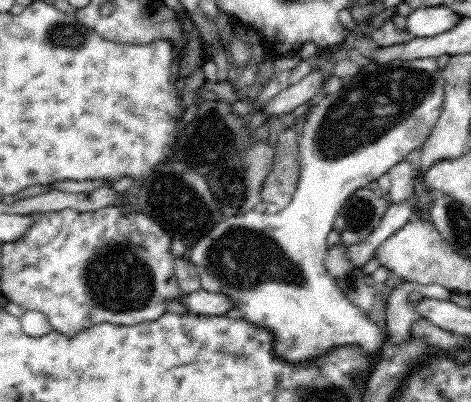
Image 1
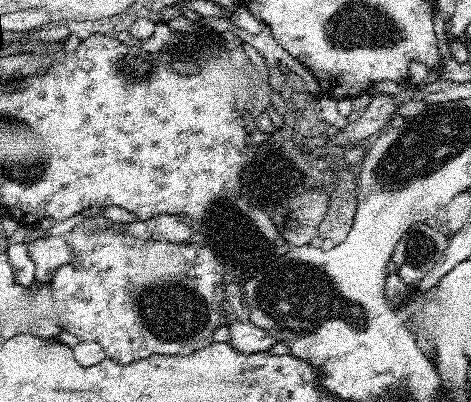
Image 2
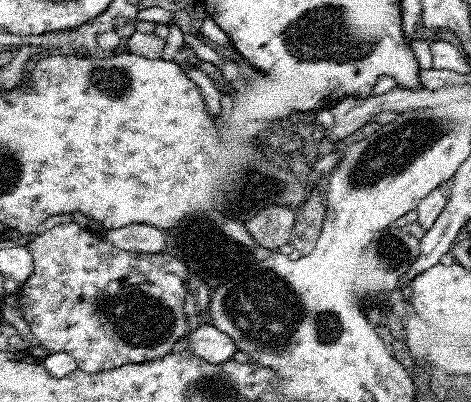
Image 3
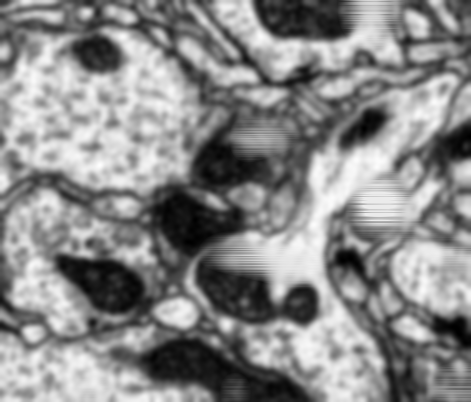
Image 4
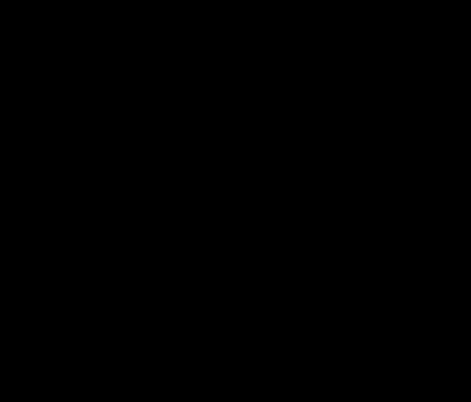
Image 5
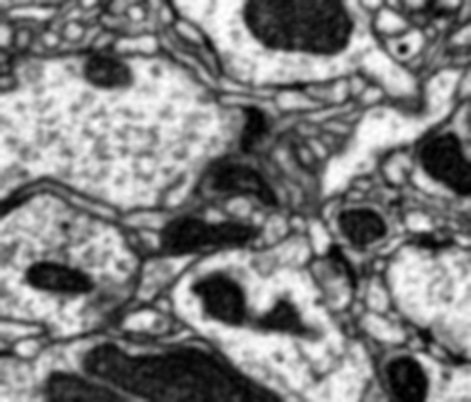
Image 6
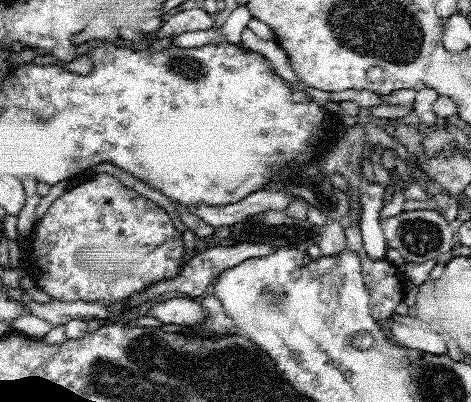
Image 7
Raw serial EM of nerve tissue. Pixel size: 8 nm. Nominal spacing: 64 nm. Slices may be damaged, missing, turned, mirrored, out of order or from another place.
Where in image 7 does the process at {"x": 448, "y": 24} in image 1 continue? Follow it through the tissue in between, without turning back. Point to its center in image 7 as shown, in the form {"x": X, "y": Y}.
{"x": 459, "y": 35}

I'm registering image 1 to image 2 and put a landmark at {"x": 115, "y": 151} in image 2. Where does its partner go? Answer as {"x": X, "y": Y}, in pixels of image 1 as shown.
{"x": 57, "y": 122}

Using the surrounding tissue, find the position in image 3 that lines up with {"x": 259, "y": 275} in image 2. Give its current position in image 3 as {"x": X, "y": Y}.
{"x": 227, "y": 282}

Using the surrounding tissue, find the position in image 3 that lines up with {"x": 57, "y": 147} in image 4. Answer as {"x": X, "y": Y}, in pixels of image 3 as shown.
{"x": 83, "y": 179}

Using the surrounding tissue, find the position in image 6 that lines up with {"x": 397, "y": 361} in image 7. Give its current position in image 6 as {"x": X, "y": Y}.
{"x": 353, "y": 351}

